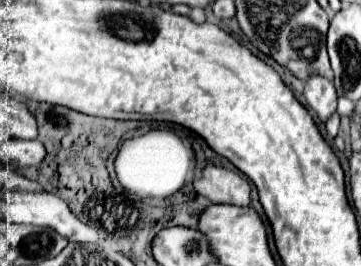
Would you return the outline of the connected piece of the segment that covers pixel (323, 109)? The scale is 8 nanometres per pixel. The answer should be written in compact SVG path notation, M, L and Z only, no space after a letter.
M311 75L305 81L303 95L307 99L307 105L319 115L321 121L327 121L329 115L337 109L337 93L335 93L333 81L321 75Z

